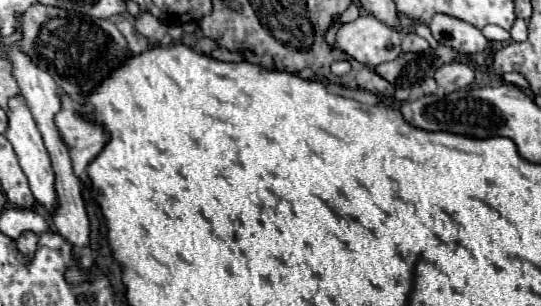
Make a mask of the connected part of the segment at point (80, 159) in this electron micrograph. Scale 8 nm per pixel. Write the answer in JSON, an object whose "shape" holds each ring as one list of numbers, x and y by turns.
{"shape":[[73,103,69,107,65,105,55,115,55,127,63,143,67,145,67,151,73,163,73,173,79,179,85,179,87,177,85,167,107,141,105,131,101,131,101,127,97,127,95,123,89,123,87,119,83,119,81,107,73,107]]}

